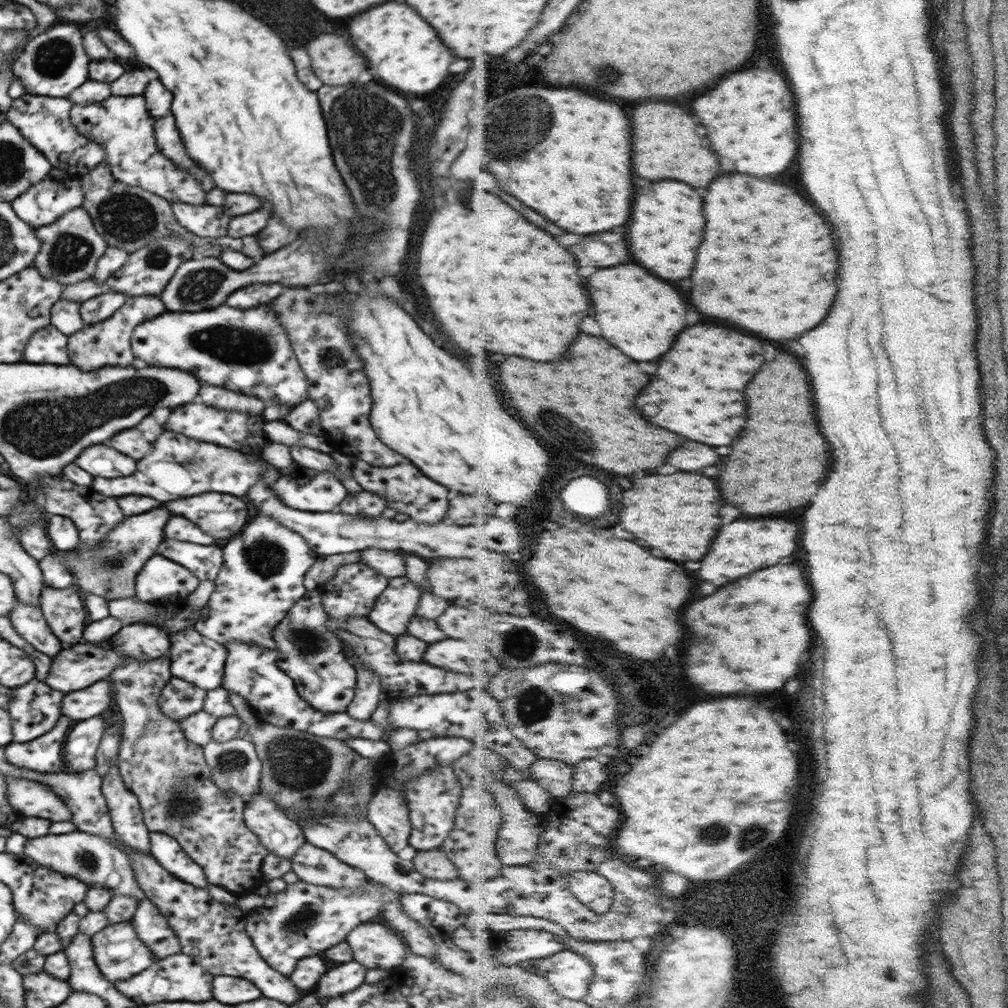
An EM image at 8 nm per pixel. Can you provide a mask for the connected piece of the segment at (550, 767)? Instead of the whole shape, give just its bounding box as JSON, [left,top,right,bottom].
[533,758,577,800]

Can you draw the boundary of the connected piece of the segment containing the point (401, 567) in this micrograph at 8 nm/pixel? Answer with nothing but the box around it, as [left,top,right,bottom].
[360,548,407,579]

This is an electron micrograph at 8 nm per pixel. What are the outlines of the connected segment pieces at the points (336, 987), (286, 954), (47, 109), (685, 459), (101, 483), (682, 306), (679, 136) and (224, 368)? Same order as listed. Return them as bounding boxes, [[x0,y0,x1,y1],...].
[[316,961,368,998],[245,880,387,976],[1,93,106,176],[670,440,720,472],[94,432,264,502],[590,264,688,360],[634,104,720,188],[132,302,309,405]]

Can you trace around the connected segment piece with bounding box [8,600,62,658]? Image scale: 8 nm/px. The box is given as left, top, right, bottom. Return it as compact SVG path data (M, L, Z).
M17 600L8 618L15 631L39 652L55 658L56 654L62 650L62 642L51 631L40 608Z

